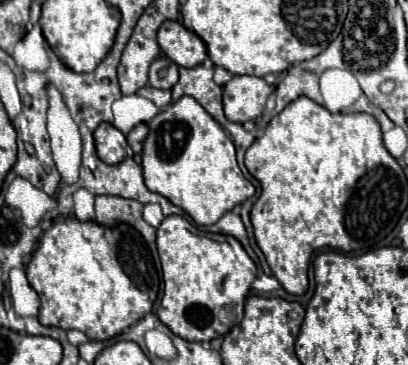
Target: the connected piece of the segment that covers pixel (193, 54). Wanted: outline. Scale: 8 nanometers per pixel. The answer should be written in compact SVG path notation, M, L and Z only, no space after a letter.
M166 21L158 29L160 49L180 67L196 67L208 57L204 41L178 21Z

